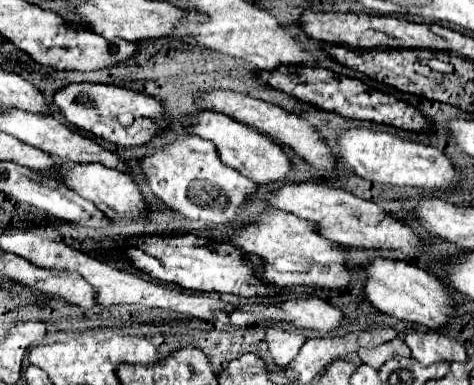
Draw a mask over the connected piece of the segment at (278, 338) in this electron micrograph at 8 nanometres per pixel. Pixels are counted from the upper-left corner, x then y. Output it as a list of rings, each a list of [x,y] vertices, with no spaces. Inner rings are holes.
[[[270,327],[266,331],[266,341],[276,365],[288,365],[300,351],[306,337],[298,331],[286,331],[282,327]]]

